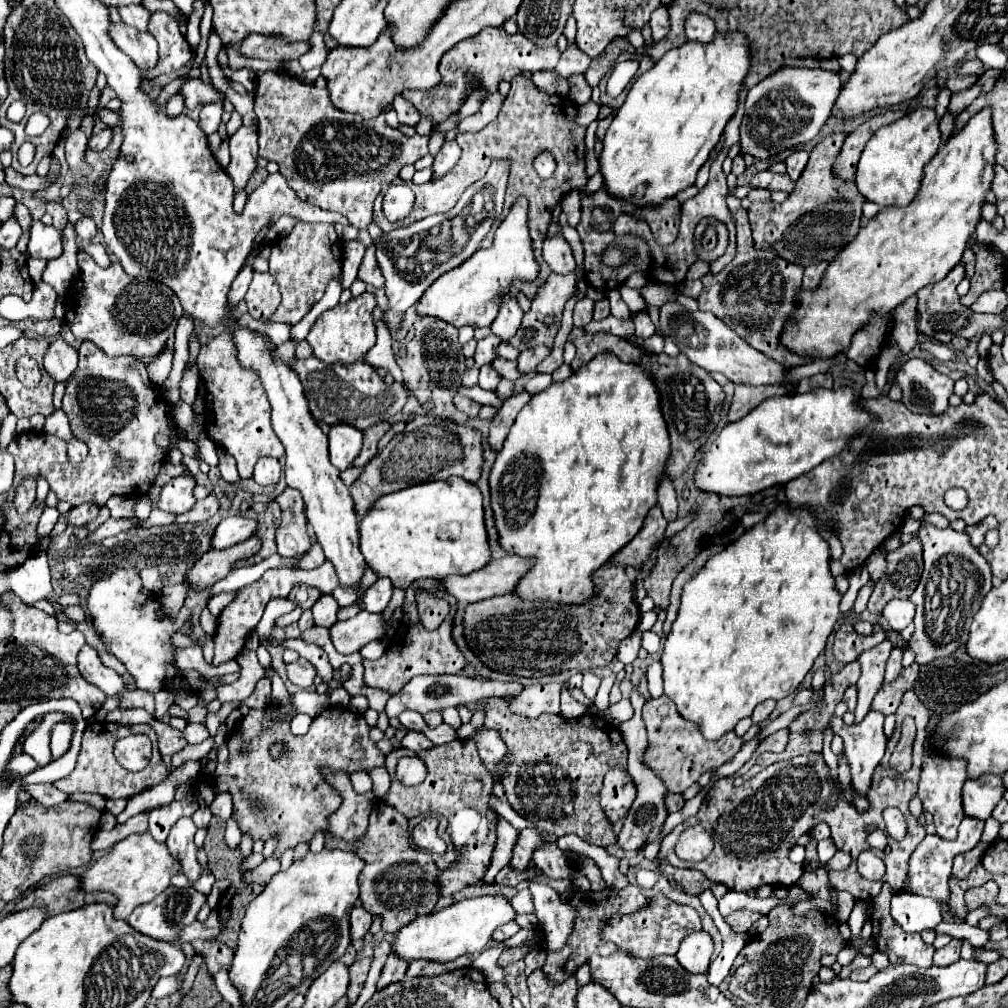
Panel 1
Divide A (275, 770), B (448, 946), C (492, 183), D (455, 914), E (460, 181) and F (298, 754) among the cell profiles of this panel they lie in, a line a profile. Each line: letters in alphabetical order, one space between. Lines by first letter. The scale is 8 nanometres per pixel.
A F
B D
C
E

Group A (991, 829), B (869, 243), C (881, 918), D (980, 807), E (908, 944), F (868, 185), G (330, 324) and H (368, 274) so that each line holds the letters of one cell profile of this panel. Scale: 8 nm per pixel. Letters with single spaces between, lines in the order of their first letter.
A
B
C E
D
F
G
H

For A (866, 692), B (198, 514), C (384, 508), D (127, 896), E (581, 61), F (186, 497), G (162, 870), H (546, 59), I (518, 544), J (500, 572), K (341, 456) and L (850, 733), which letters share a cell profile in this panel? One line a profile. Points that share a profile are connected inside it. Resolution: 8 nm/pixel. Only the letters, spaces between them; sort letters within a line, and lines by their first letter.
A
B
C
D G
E
F
H
I
J
K
L

